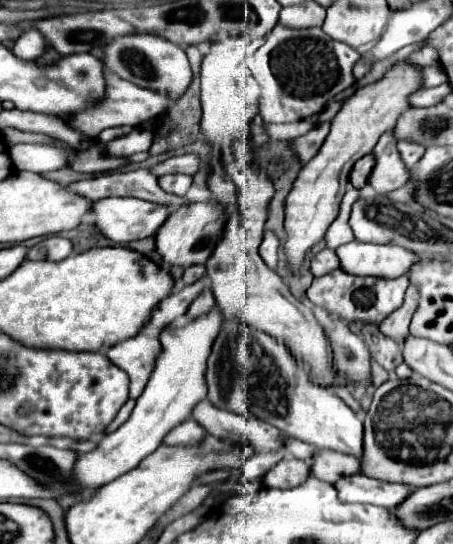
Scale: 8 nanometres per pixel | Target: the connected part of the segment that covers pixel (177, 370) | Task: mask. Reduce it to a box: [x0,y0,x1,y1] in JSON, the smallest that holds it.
[75,309,223,487]

